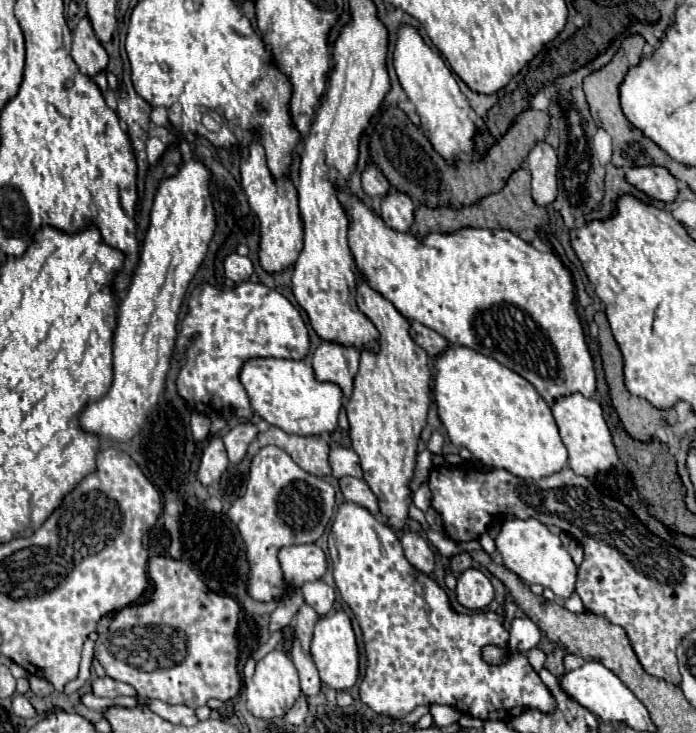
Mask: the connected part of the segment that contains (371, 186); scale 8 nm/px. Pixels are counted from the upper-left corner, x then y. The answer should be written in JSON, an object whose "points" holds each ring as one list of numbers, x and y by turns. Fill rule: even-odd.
{"points":[[370,165,364,173,362,173,362,187,364,187,364,193,372,199,372,197,386,197,388,191,390,191,390,183,388,179,380,173,380,169,376,165]]}

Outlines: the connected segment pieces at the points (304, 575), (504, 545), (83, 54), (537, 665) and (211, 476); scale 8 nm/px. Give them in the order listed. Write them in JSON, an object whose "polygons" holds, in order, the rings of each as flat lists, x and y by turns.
{"polygons":[[[314,543,282,547,278,561,284,581,292,587,302,587,304,583,316,581,326,573,326,555]],[[516,517,504,521,502,531,496,537,496,547,502,557,502,563,510,571,514,571,520,579,524,579,528,585,540,583,542,587,552,589,554,595,562,597,562,599,568,599,574,593,578,567,574,565,568,551,562,547,558,535,550,533,548,527,542,525,540,521,536,521,536,519,522,521]],[[88,17,80,19,80,23,72,29,72,35,74,35,72,59,78,65,78,69,88,77,94,77,98,71,106,69,108,55,102,43,96,39]],[[538,647,530,649,526,655,528,655,528,661,530,661,530,665,534,667,534,671,540,671,540,669,544,667,544,659,546,659,546,655,544,655]],[[212,437,202,455,202,461,198,467,198,479,204,487,208,487,212,483,218,483,226,469,228,469,228,455,224,449,224,443,220,437]]]}

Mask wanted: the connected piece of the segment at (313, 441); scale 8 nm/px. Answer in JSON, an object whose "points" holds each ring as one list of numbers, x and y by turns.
{"points":[[270,427,268,431,258,433,254,443,256,443,256,447,252,447,254,451,266,445,276,445,284,449,304,471,316,477,330,475,330,463,328,463,330,445,322,437,300,437,284,433,278,427]]}

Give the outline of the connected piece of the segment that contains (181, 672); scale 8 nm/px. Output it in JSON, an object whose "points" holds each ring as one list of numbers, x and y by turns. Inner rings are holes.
{"points":[[152,557,148,561,148,577,154,585,148,601,118,611,110,623,108,633,100,635,94,645,94,657,106,669,106,675,132,685,142,697,160,699,172,705,188,705,192,709,206,705,208,699,228,701,236,697,242,683,238,675,236,637,239,603,228,595,216,595,186,563,170,557]]}

